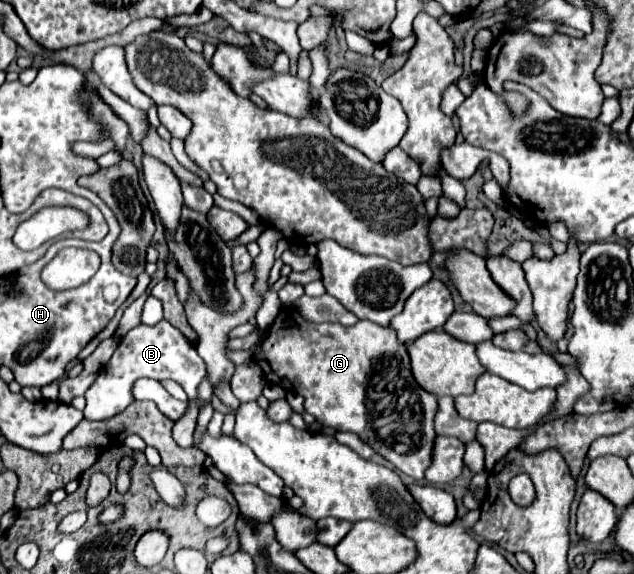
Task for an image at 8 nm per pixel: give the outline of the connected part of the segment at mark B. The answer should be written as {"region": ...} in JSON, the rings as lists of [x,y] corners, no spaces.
{"region":[[[160,321],[158,325],[138,325],[130,329],[118,343],[114,355],[106,365],[100,367],[96,381],[86,391],[86,407],[84,417],[92,421],[110,419],[124,411],[132,401],[132,387],[138,379],[148,377],[156,381],[172,379],[186,391],[190,401],[198,401],[198,385],[206,377],[206,363],[196,353],[196,347],[168,321]]]}

